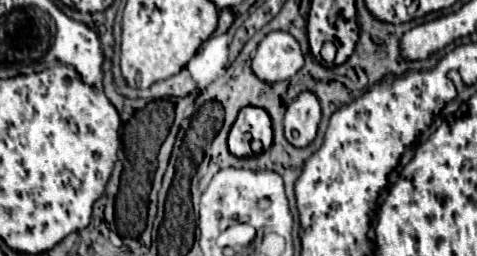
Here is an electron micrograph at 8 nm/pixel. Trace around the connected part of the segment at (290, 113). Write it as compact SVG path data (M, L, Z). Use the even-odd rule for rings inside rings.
M302 92L294 102L288 104L284 116L284 136L296 148L306 148L318 130L320 104L314 94Z

